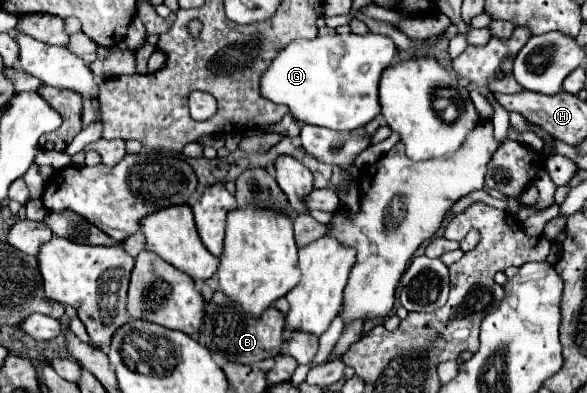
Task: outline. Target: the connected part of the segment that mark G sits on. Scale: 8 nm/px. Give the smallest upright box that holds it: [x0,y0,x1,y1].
[261,33,397,131]

